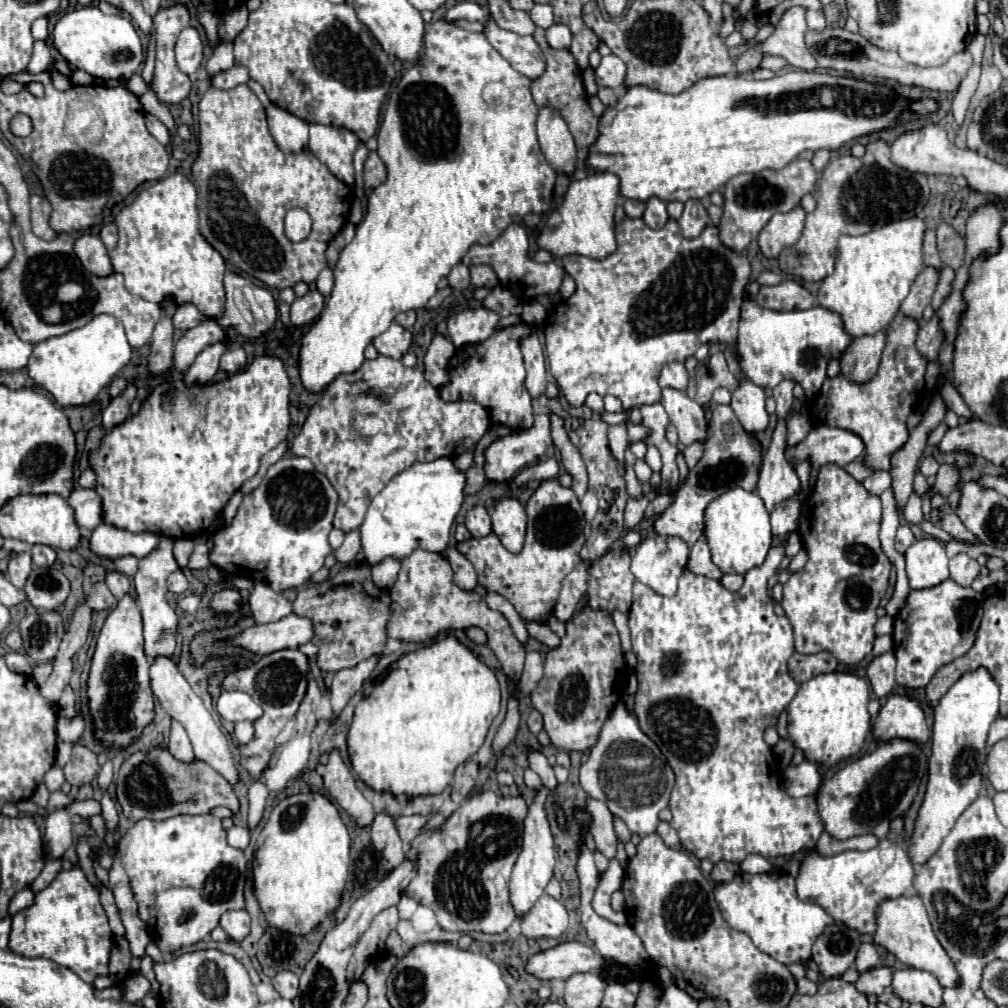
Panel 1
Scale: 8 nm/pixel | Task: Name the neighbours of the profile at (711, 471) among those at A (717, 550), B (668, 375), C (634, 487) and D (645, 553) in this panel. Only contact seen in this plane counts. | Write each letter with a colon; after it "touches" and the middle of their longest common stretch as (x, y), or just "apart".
A: touches (717, 497)
B: apart
C: apart
D: touches (675, 536)

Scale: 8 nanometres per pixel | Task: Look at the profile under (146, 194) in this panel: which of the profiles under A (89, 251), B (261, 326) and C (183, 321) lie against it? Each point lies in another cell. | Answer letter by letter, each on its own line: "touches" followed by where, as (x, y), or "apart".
A: touches (110, 262)
B: touches (225, 296)
C: touches (197, 307)

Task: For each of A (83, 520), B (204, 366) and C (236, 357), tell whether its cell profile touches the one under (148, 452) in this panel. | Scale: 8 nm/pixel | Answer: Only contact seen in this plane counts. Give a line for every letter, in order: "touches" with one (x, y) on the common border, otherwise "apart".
A: touches (100, 503)
B: touches (196, 383)
C: touches (238, 371)

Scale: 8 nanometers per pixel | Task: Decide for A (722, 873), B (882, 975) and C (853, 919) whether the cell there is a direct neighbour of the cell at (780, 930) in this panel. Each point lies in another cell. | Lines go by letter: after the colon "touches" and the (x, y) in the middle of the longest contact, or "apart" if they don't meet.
A: touches (730, 880)
B: apart
C: touches (811, 901)

